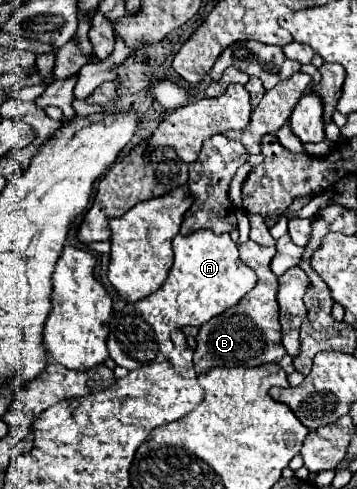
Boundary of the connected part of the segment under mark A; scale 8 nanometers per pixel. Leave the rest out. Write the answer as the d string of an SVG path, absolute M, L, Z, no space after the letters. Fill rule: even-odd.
M196 231L194 235L176 235L172 239L174 265L158 291L132 303L132 309L112 313L108 351L116 365L128 371L142 367L160 355L160 343L166 341L166 329L182 329L186 325L200 327L208 319L220 315L236 305L254 285L254 271L238 257L236 243L230 233L218 235L214 231Z

